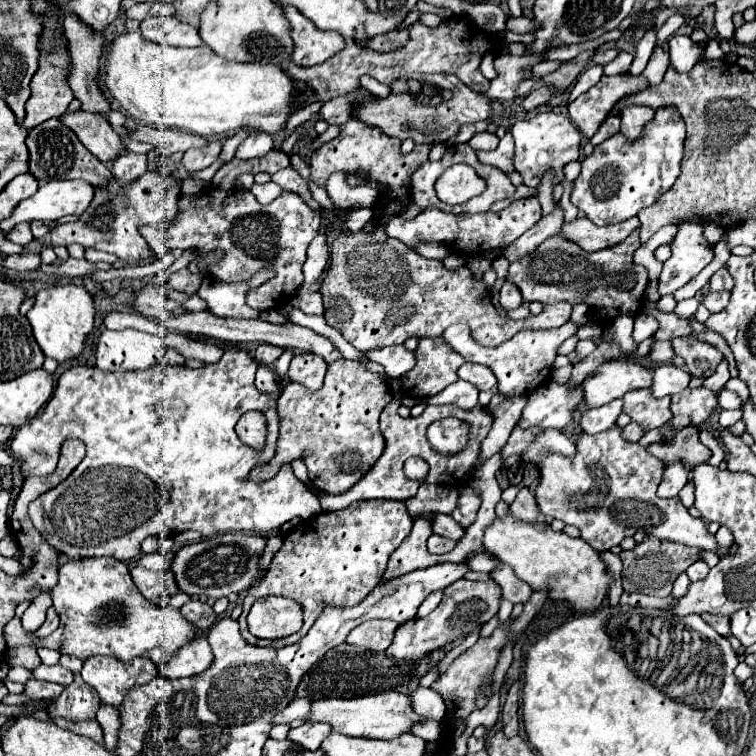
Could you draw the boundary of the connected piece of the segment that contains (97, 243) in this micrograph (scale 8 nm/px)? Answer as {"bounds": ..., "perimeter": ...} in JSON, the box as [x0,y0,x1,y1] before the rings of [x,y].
{"bounds":[43,171,181,263],"perimeter":[[[145,171],[139,179],[121,187],[117,179],[109,179],[109,187],[95,187],[95,197],[89,209],[73,223],[57,225],[55,231],[47,233],[43,245],[71,245],[79,243],[83,247],[101,249],[115,253],[125,263],[141,263],[149,257],[149,245],[141,235],[143,225],[153,225],[161,219],[171,219],[177,213],[177,203],[181,199],[181,189],[173,175],[161,177],[157,171]]]}

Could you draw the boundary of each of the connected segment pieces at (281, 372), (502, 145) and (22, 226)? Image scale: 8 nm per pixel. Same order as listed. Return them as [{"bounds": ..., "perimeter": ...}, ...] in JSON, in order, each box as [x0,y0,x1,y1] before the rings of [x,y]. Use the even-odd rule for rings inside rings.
[{"bounds":[274,349,294,378],"perimeter":[[[285,349],[281,357],[274,363],[274,370],[279,377],[282,378],[287,373],[293,356],[294,354],[290,350]]]},{"bounds":[477,125,521,185],"perimeter":[[[511,125],[507,127],[505,137],[499,141],[499,147],[495,151],[477,151],[477,155],[483,165],[491,165],[491,167],[501,169],[503,173],[509,175],[509,179],[515,185],[521,185],[521,175],[513,167],[513,135],[509,129],[511,129]]]},{"bounds":[9,223,33,245],"perimeter":[[[19,223],[11,233],[9,233],[9,241],[17,243],[17,245],[27,245],[31,243],[33,235],[31,235],[31,229],[29,229],[29,223]]]}]

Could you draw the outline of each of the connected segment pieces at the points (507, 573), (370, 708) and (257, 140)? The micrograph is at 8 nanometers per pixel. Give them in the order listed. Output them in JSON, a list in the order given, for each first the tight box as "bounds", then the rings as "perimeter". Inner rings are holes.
[{"bounds":[491,565,533,603],"perimeter":[[[499,565],[499,567],[491,573],[491,577],[493,577],[493,579],[497,581],[497,585],[501,587],[503,597],[509,599],[511,603],[525,603],[525,601],[529,599],[529,595],[533,593],[531,587],[529,587],[525,581],[521,581],[521,579],[513,573],[513,569],[511,569],[509,565]]]},{"bounds":[309,691,427,739],"perimeter":[[[383,691],[377,695],[365,695],[355,699],[319,699],[313,701],[309,721],[323,721],[333,727],[333,731],[349,735],[349,737],[367,737],[367,739],[395,739],[403,733],[409,733],[413,725],[427,721],[417,715],[409,695],[399,691]]]},{"bounds":[235,133,273,159],"perimeter":[[[249,133],[249,137],[237,147],[235,157],[237,159],[253,159],[253,157],[261,157],[267,151],[273,149],[273,137],[265,135],[265,133]]]}]

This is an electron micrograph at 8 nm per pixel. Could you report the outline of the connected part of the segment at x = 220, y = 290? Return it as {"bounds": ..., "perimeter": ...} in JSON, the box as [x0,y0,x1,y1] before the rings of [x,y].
{"bounds":[201,269,275,319],"perimeter":[[[261,269],[247,283],[221,283],[219,279],[205,277],[201,285],[201,297],[207,301],[207,306],[212,313],[224,318],[256,319],[260,315],[259,310],[250,308],[245,303],[245,293],[250,288],[263,284],[267,279],[275,275],[272,269]]]}

